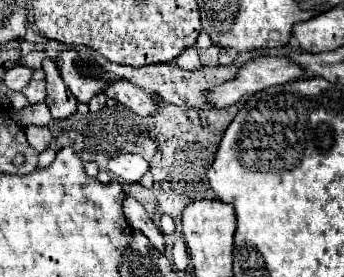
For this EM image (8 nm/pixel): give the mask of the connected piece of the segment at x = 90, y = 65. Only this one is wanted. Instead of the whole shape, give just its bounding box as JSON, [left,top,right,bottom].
[56,49,124,103]

